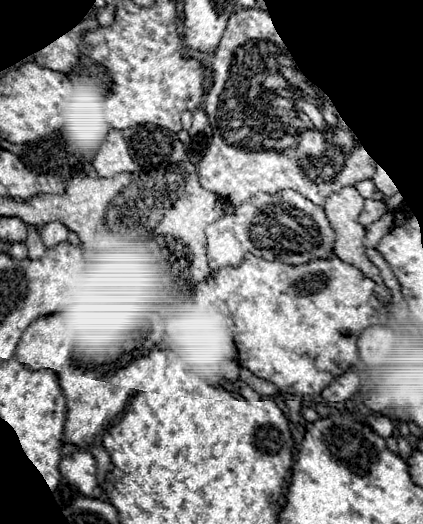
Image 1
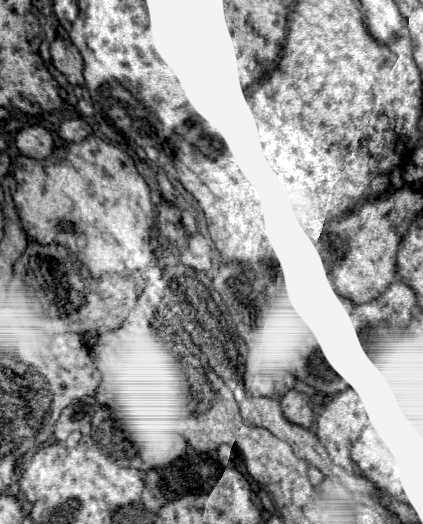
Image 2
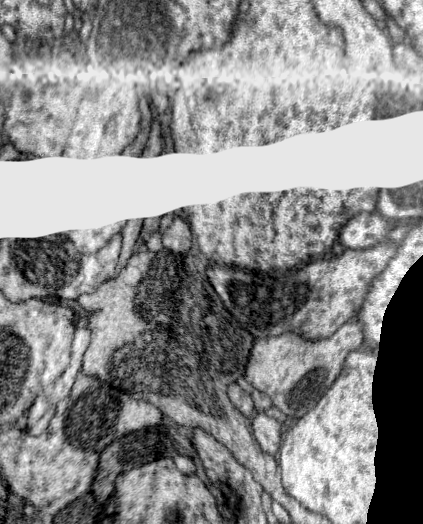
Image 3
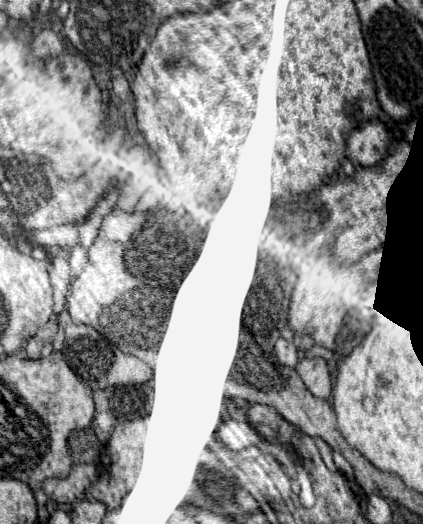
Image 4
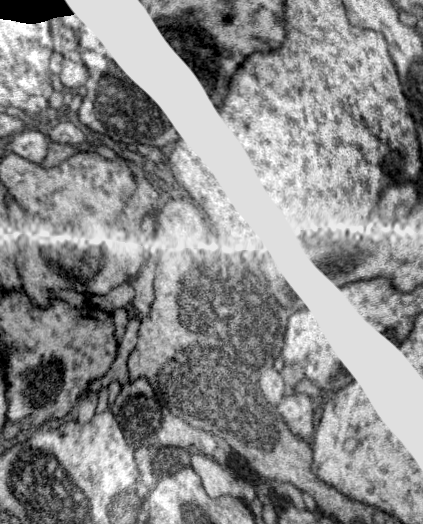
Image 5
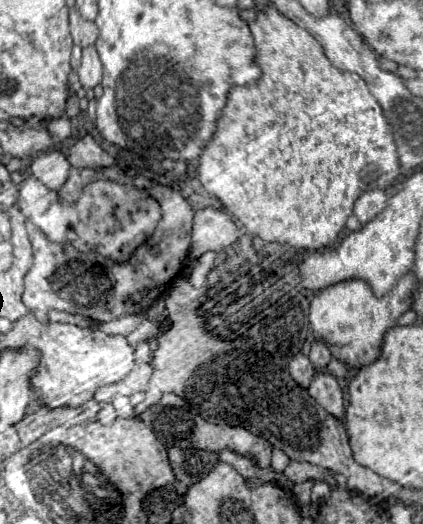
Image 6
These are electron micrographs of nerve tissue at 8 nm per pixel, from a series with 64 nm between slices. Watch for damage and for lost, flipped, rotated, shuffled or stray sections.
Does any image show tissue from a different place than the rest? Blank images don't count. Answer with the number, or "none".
none

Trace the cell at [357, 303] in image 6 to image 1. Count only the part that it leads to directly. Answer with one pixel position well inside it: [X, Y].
[11, 295]

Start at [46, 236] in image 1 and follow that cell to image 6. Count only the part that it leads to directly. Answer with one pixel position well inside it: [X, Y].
[302, 369]

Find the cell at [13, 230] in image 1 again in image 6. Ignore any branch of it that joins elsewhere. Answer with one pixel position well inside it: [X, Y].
[326, 389]

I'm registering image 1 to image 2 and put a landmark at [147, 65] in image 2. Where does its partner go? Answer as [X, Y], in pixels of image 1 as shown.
[351, 506]

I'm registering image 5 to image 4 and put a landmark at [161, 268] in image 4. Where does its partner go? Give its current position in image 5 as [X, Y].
[208, 318]

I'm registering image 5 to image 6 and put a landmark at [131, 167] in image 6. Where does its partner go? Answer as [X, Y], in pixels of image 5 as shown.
[109, 151]

